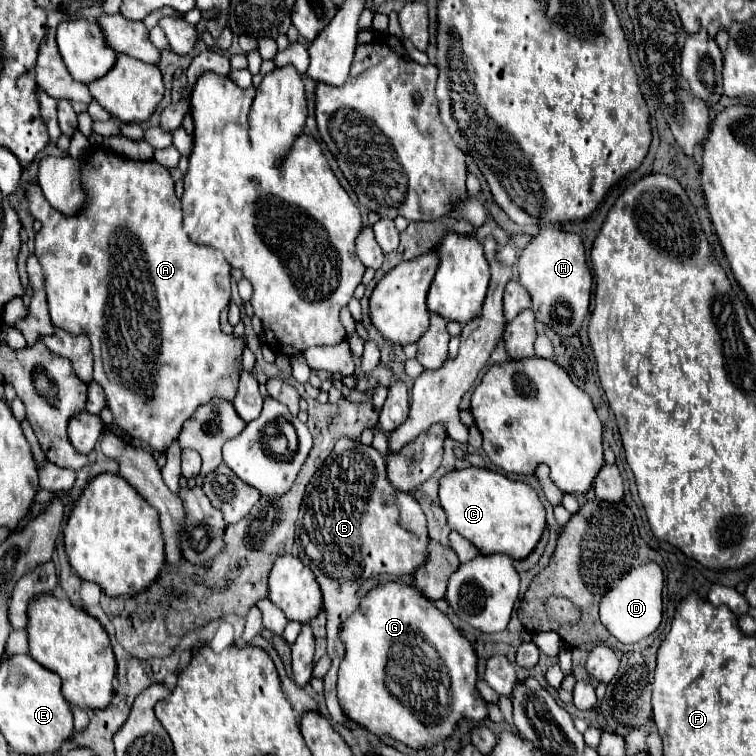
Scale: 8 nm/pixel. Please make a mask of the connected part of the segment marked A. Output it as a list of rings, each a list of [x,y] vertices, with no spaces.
[[[102,146],[93,147],[83,165],[81,181],[89,195],[89,205],[83,211],[79,211],[75,217],[65,217],[59,211],[55,211],[47,203],[47,199],[41,195],[41,189],[37,185],[31,185],[27,189],[29,209],[33,217],[39,219],[43,225],[43,229],[35,235],[35,255],[45,271],[45,291],[47,291],[51,321],[55,327],[71,335],[87,335],[91,339],[91,347],[95,355],[95,381],[103,387],[107,395],[109,409],[115,415],[115,425],[119,425],[129,437],[147,441],[153,451],[165,453],[169,445],[179,437],[183,423],[195,415],[199,405],[213,399],[233,401],[237,393],[237,383],[239,383],[239,373],[241,373],[241,353],[247,347],[247,341],[245,341],[245,335],[243,337],[227,335],[219,327],[219,315],[227,307],[229,297],[231,297],[231,275],[229,275],[231,265],[223,257],[221,249],[215,249],[209,245],[197,245],[185,235],[181,201],[175,195],[175,181],[171,179],[169,171],[157,161],[133,161]]]

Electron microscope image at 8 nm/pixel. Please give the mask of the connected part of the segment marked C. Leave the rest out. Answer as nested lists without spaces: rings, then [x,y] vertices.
[[[481,467],[451,471],[441,479],[439,499],[447,513],[449,527],[459,531],[483,553],[503,553],[511,559],[525,559],[545,531],[545,509],[535,489],[497,471]]]

